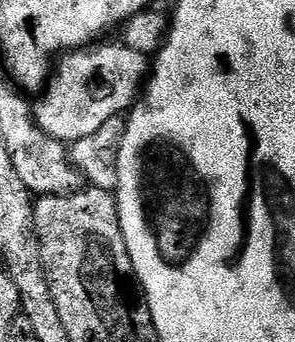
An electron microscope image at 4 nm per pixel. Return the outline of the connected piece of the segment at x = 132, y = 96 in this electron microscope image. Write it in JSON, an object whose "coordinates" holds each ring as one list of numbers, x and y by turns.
{"coordinates":[[120,42,105,43,64,53,56,61,55,71,40,97,42,100,35,104,37,125,66,146,87,138,87,134,95,134,95,130,111,122,111,118,124,117,137,103,147,83,150,57]]}

